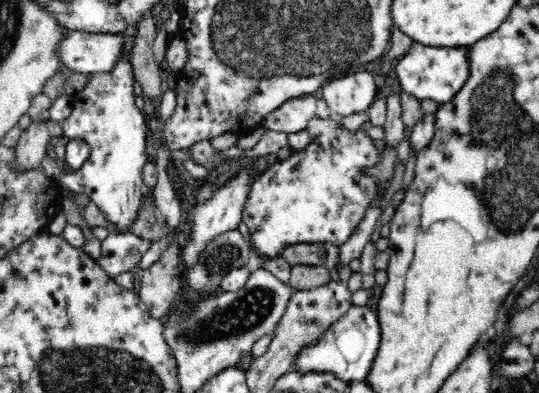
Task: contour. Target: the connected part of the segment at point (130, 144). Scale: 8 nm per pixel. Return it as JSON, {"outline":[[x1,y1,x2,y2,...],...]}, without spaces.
{"outline":[[121,54,109,71,86,76,85,85,69,96,70,115,59,123,67,140,83,139,91,144,91,156,81,169,65,169,58,182,68,191,87,194,108,219,127,229,135,222,136,211,141,209,142,169,147,163,148,129,142,109,135,106,133,64,127,54]]}

